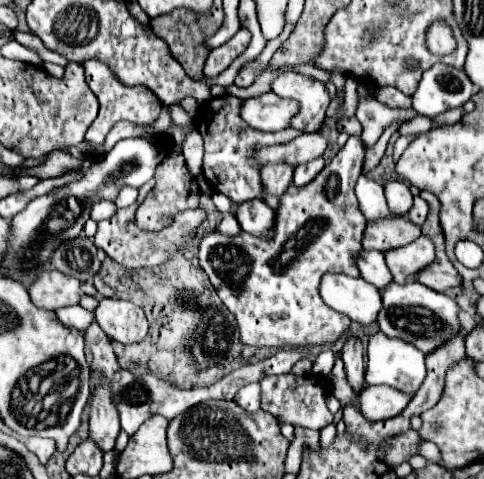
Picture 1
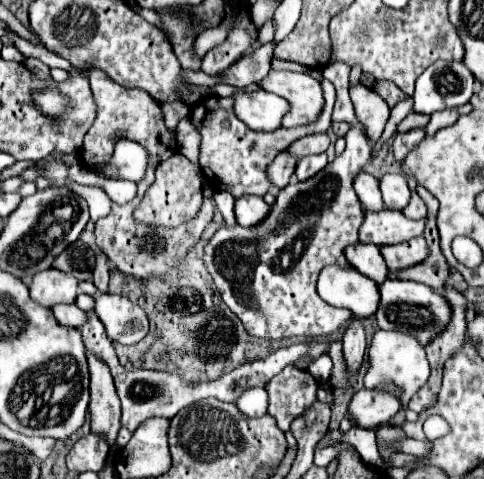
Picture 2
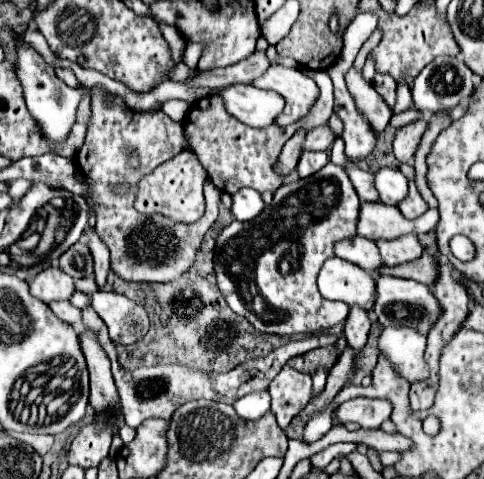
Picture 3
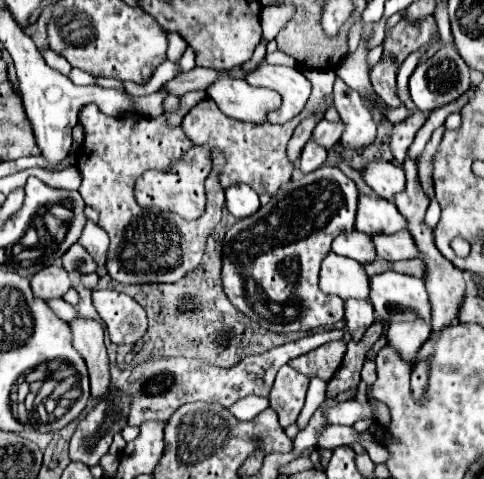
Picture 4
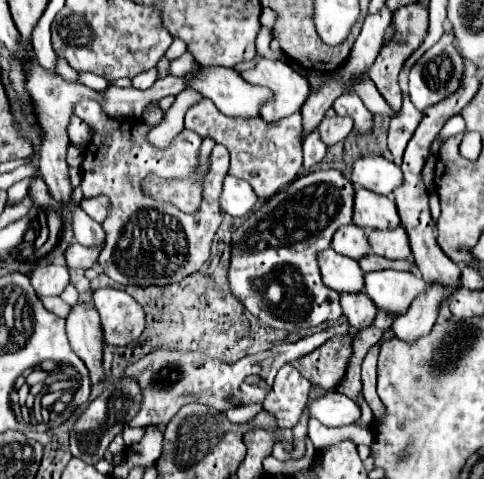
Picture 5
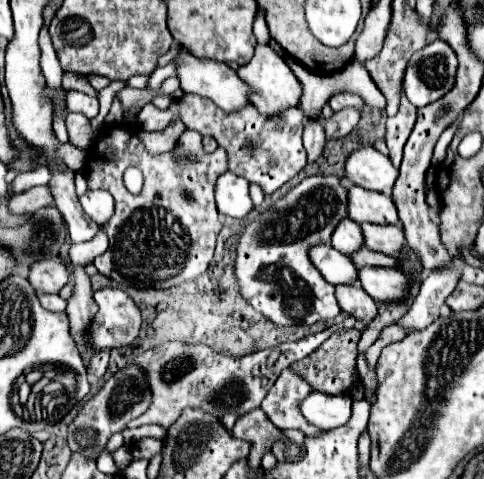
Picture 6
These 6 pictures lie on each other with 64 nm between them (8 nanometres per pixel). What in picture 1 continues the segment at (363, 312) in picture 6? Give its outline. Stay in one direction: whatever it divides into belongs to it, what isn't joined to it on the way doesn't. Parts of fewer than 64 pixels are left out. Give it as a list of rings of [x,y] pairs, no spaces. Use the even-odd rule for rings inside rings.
[[[348,338],[348,342],[342,348],[342,362],[348,376],[348,384],[358,394],[366,388],[364,380],[364,358],[362,358],[362,342],[358,338]]]

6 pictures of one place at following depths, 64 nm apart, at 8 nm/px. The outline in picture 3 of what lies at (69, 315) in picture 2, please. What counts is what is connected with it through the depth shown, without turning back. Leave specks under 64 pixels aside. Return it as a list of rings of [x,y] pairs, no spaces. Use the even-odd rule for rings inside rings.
[[[56,302],[50,304],[50,310],[66,324],[78,324],[82,320],[82,310],[74,308],[70,302]]]

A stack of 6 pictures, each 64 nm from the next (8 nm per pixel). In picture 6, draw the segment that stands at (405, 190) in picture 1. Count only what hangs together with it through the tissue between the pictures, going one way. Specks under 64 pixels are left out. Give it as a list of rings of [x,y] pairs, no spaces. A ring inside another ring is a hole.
[[[372,146],[354,150],[346,160],[346,180],[366,190],[382,192],[384,188],[392,188],[396,178],[398,170],[392,166],[390,158]]]

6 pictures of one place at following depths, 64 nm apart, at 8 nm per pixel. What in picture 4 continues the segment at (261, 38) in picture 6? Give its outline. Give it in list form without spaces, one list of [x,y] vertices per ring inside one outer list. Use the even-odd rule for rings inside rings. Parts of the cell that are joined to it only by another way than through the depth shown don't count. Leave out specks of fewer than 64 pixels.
[[[276,50],[274,54],[266,54],[265,61],[273,65],[284,65],[288,67],[294,67],[296,65],[295,59]]]

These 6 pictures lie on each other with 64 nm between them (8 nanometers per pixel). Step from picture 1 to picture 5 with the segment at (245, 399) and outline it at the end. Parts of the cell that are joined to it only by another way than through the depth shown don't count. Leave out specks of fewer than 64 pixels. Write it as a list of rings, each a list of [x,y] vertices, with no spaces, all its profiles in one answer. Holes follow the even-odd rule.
[[[258,402],[258,404],[242,404],[242,406],[236,406],[236,408],[230,408],[226,412],[226,416],[230,420],[234,420],[236,424],[242,424],[242,422],[250,422],[260,410],[262,410],[262,402]]]

